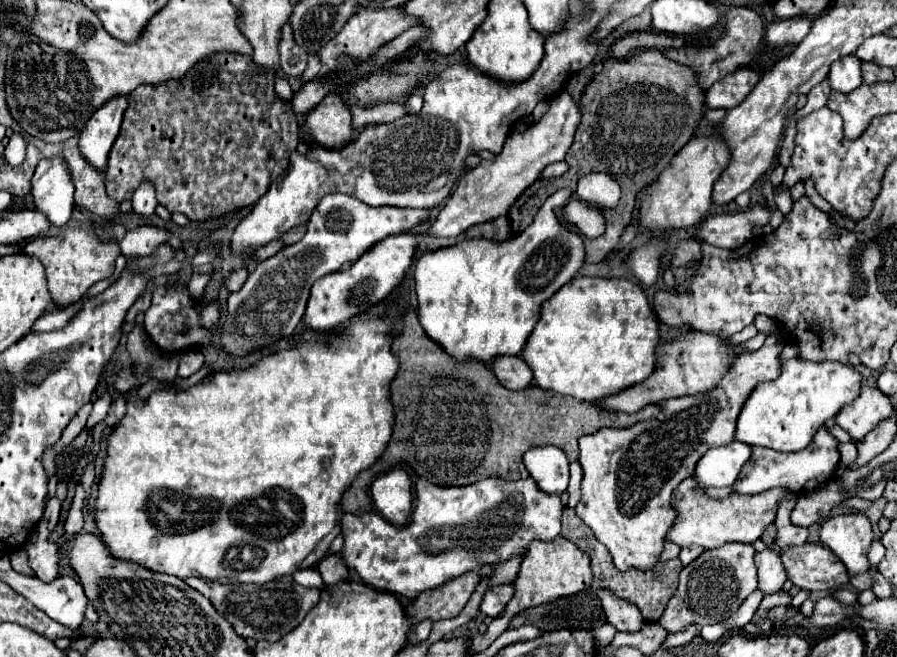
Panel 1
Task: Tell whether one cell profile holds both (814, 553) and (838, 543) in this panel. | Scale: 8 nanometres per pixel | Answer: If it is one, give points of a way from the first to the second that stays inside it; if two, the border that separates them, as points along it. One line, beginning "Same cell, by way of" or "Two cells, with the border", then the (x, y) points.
Two cells, with the border (823, 545), (831, 549), (842, 561), (842, 564), (847, 568), (850, 578)

